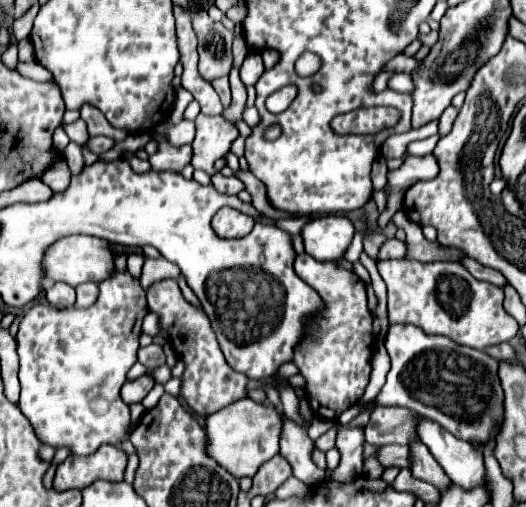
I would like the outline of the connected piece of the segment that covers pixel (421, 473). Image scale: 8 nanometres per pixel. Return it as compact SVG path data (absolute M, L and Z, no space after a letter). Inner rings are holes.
M414 442L410 444L410 454L412 454L412 476L418 480L424 480L432 486L436 486L438 490L446 490L450 488L450 478L446 476L446 472L438 466L438 462L434 462L434 458L430 458L430 452L426 450L426 446L422 446L422 442Z

